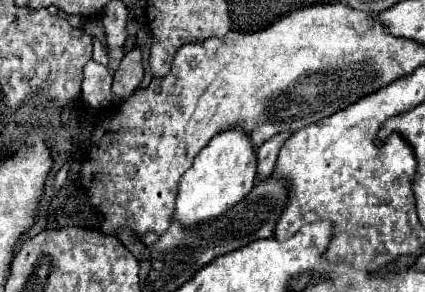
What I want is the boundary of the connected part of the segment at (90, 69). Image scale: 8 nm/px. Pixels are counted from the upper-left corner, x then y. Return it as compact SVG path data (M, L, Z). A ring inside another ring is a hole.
M90 60L84 66L84 82L82 82L82 100L86 108L98 110L112 100L112 74L106 66Z

